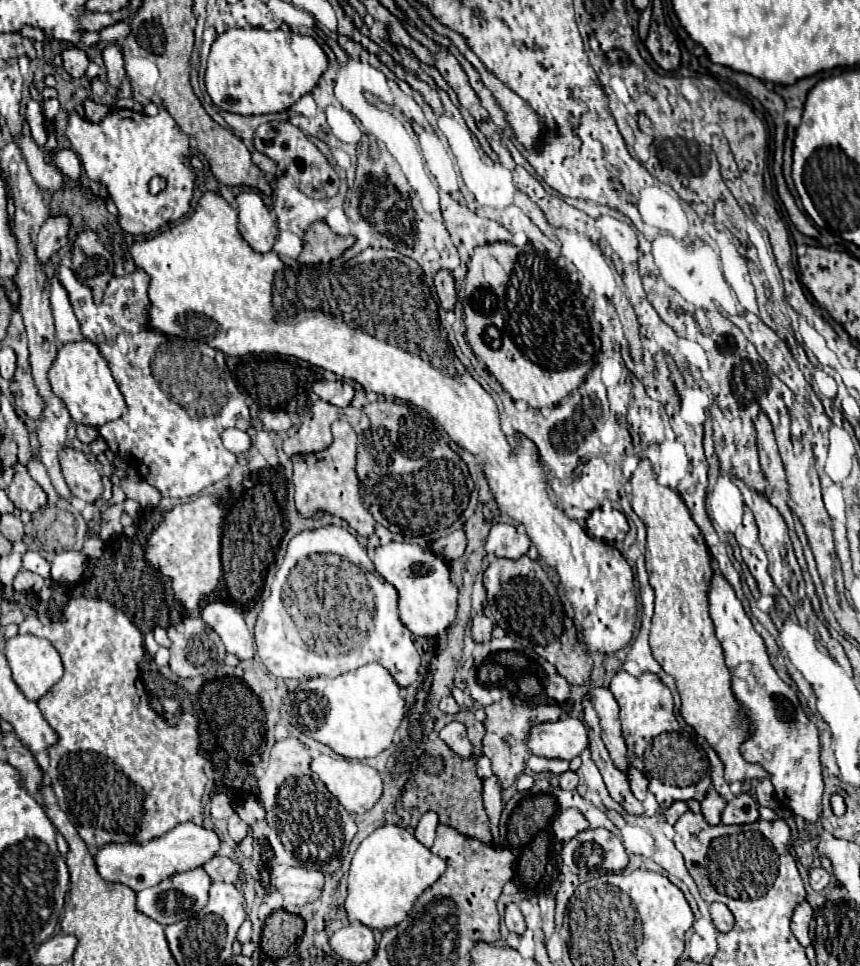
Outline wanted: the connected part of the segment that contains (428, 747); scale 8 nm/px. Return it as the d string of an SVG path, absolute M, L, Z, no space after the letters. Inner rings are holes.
M461 710L455 716L443 716L435 722L433 732L429 734L429 740L425 744L425 752L423 756L417 760L411 778L409 778L409 790L403 792L401 796L401 806L405 812L409 812L411 822L409 826L415 828L419 818L427 812L427 810L435 810L439 814L439 820L451 828L455 828L459 834L477 838L485 844L493 842L491 830L489 830L489 818L483 810L483 800L481 800L481 778L475 774L475 760L479 758L481 752L481 738L485 734L485 726L481 722L475 720L473 712L469 710ZM449 722L461 722L467 726L467 734L471 744L475 746L473 754L469 760L459 758L441 738L439 738L439 730L449 724Z

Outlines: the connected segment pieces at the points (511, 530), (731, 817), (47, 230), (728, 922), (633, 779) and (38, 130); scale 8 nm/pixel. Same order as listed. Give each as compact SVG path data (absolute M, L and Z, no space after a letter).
M493 524L489 538L485 542L487 552L493 552L495 556L501 556L501 558L511 558L511 560L517 560L523 554L527 554L529 546L531 546L529 536L523 532L517 532L517 528L511 524Z
M747 792L727 802L723 818L721 818L723 824L747 824L755 820L759 820L759 806Z
M65 214L49 216L37 236L37 258L47 262L59 248L69 242L69 218Z
M713 902L713 904L709 904L709 912L711 912L713 924L717 926L719 932L729 932L729 930L733 928L735 918L733 918L731 910L729 910L725 904L721 904L721 902Z
M629 766L627 778L629 778L629 786L631 786L631 792L635 794L635 798L637 800L643 800L645 794L647 794L647 778L645 778L645 774L639 772L637 768Z
M31 100L27 104L27 122L31 126L31 134L35 138L37 144L45 144L47 142L47 132L45 132L45 116L43 116L43 108L39 102Z

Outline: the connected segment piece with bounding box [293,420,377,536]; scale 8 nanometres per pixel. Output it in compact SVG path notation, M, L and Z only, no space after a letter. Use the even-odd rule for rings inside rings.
M345 420L333 422L333 444L317 454L293 456L293 480L295 480L295 504L303 516L311 516L315 510L331 512L351 524L361 536L375 532L375 518L369 514L361 500L361 482L355 472L357 456L357 434Z

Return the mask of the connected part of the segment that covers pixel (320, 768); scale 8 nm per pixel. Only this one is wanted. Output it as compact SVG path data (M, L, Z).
M321 754L311 762L311 770L319 774L319 778L325 782L325 786L331 790L331 794L343 804L347 812L353 814L363 814L373 808L373 804L381 798L383 792L383 782L379 778L379 772L373 770L371 766L359 762L359 760L347 760L343 756L333 758L327 754Z

